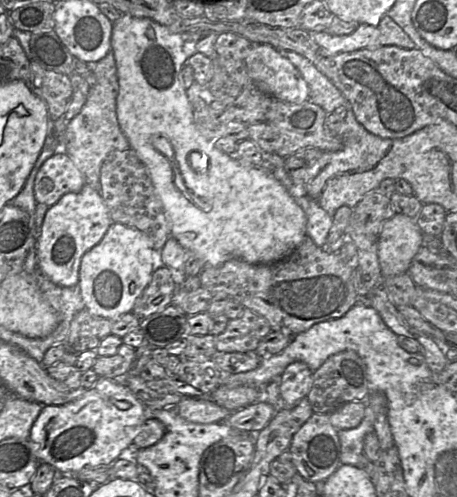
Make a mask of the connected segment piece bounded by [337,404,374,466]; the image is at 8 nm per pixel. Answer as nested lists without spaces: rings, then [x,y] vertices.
[[[365,404],[365,416],[361,423],[352,429],[338,430],[340,442],[340,464],[356,466],[363,452],[364,438],[374,432],[374,413]]]

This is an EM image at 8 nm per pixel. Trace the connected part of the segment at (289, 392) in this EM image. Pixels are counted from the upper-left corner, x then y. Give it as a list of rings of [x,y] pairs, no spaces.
[[[303,362],[289,364],[283,374],[279,376],[279,392],[282,407],[292,408],[303,399],[307,398],[312,385],[312,371]]]

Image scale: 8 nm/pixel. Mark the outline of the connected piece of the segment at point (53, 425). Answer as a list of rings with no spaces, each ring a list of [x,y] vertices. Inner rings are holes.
[[[99,377],[93,387],[69,403],[44,406],[31,427],[29,439],[36,444],[39,462],[52,465],[58,473],[111,465],[125,448],[132,445],[145,420],[153,418],[151,410],[152,408],[145,406],[123,383],[116,379]]]

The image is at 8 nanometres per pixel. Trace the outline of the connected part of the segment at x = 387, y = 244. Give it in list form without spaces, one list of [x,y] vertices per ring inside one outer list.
[[[396,213],[387,220],[377,237],[377,254],[384,277],[408,273],[408,268],[419,249],[424,235],[415,220]]]

